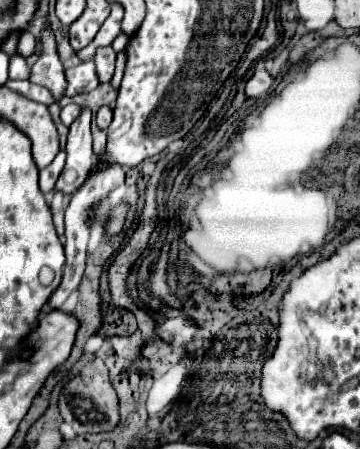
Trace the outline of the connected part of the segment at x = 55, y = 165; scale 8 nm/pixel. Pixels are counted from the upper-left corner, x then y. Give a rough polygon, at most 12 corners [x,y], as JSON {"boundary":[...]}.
{"boundary":[[64,152],[50,166],[40,170],[40,190],[50,192],[56,186]]}

